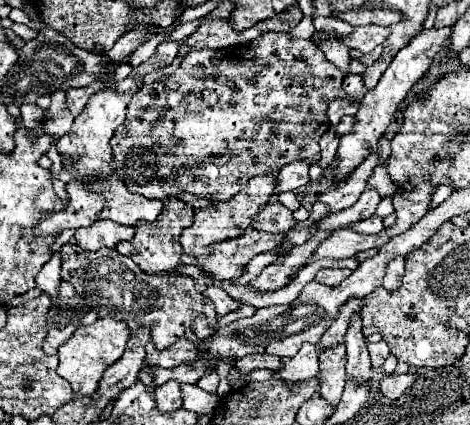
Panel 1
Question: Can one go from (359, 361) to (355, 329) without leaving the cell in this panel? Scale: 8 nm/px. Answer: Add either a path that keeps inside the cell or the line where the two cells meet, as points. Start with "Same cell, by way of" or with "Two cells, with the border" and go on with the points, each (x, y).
Same cell, by way of (357, 361)

